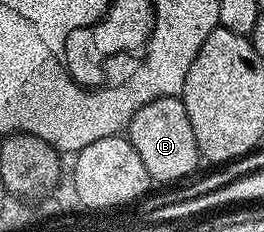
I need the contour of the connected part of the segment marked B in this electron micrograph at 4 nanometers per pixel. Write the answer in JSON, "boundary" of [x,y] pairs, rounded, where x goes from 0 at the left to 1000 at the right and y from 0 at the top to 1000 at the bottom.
{"boundary":[[[682,414],[606,418],[511,478],[481,586],[583,784],[686,780],[754,698],[739,565],[723,565],[723,513],[708,513],[708,461],[693,461]]]}

